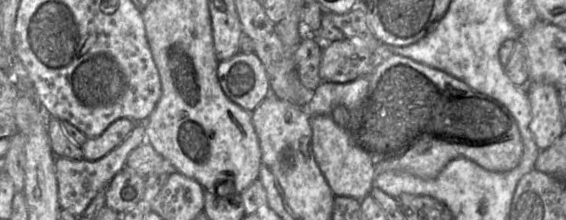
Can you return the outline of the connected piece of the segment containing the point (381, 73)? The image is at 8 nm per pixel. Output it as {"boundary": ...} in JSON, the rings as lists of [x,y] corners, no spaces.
{"boundary":[[[398,54],[382,55],[368,79],[367,95],[357,110],[350,111],[350,121],[347,128],[338,126],[331,115],[311,116],[310,118],[314,157],[335,196],[346,196],[361,201],[370,194],[375,178],[387,171],[405,172],[425,180],[433,179],[450,161],[460,157],[469,159],[491,172],[507,172],[519,164],[523,153],[523,143],[518,125],[510,111],[496,99],[473,90],[463,81],[443,71]]]}

